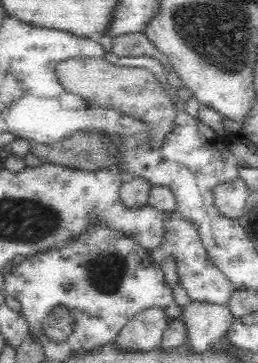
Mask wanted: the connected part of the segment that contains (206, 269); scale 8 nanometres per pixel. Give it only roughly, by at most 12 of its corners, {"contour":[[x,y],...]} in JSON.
{"contour":[[175,213],[150,250],[176,261],[190,300],[228,303],[236,286],[210,260],[198,231]]}

